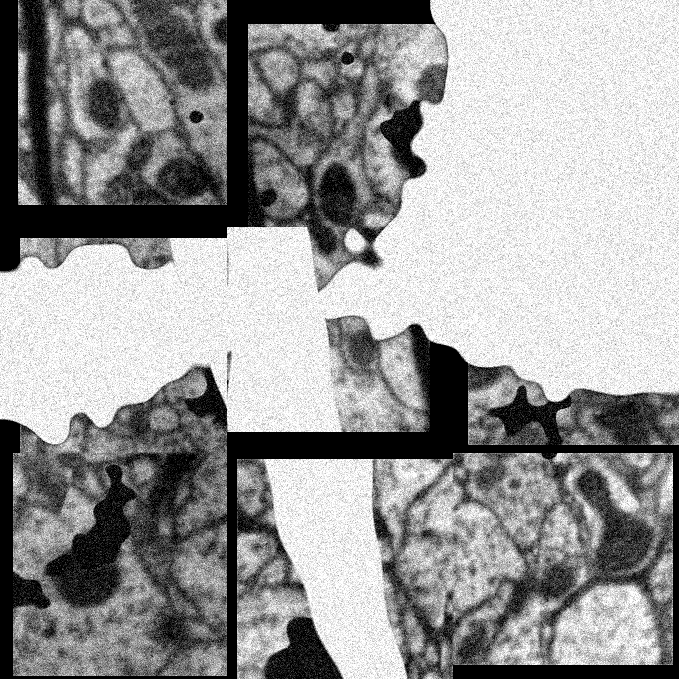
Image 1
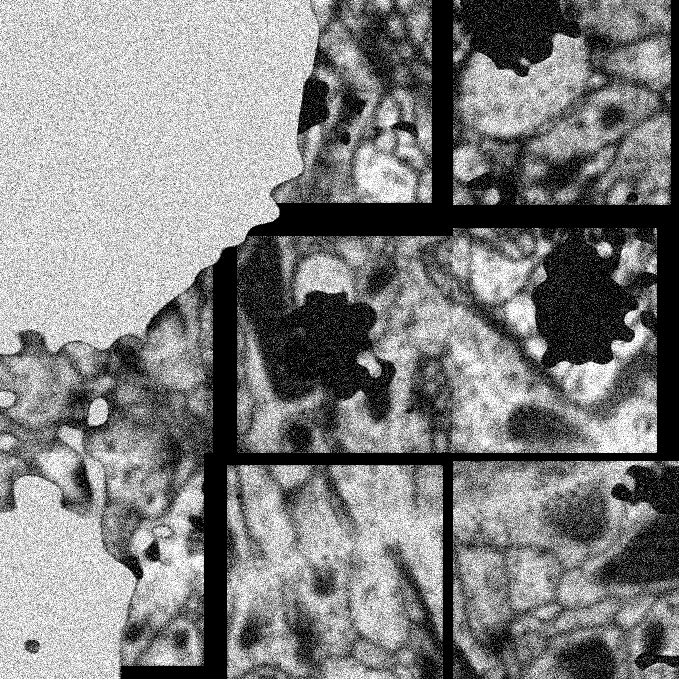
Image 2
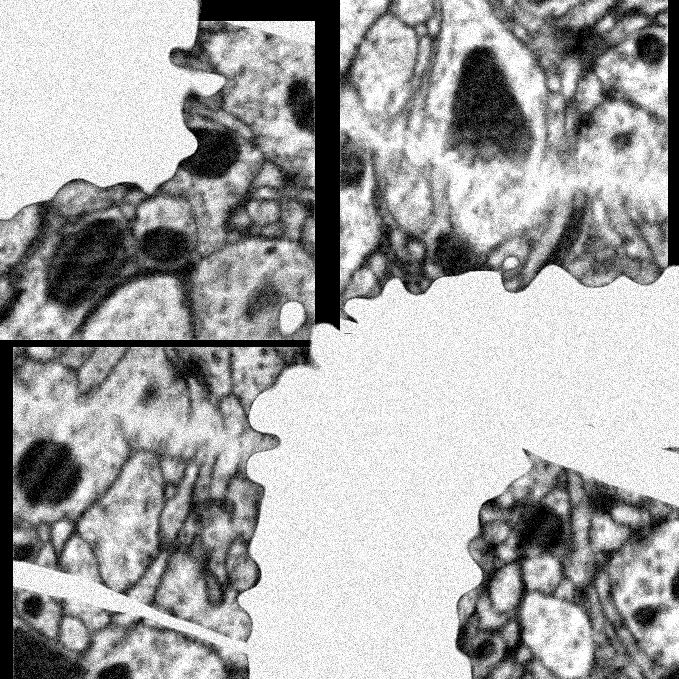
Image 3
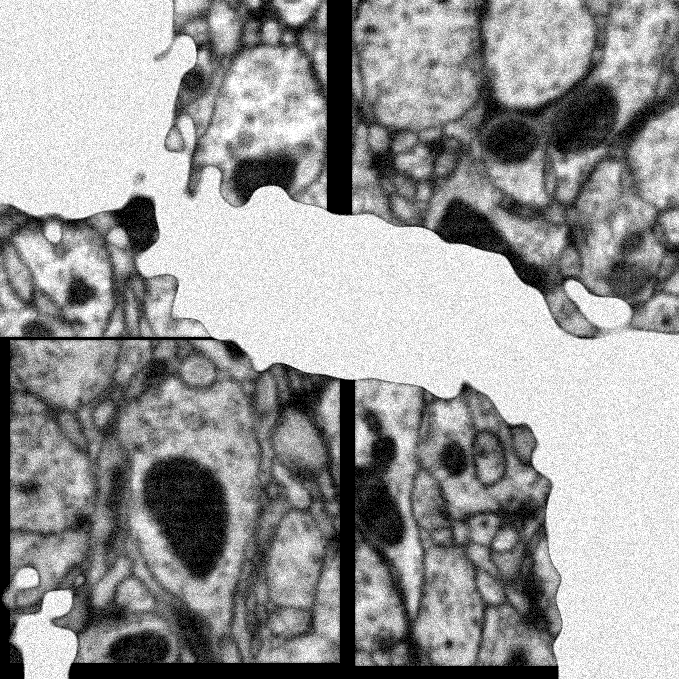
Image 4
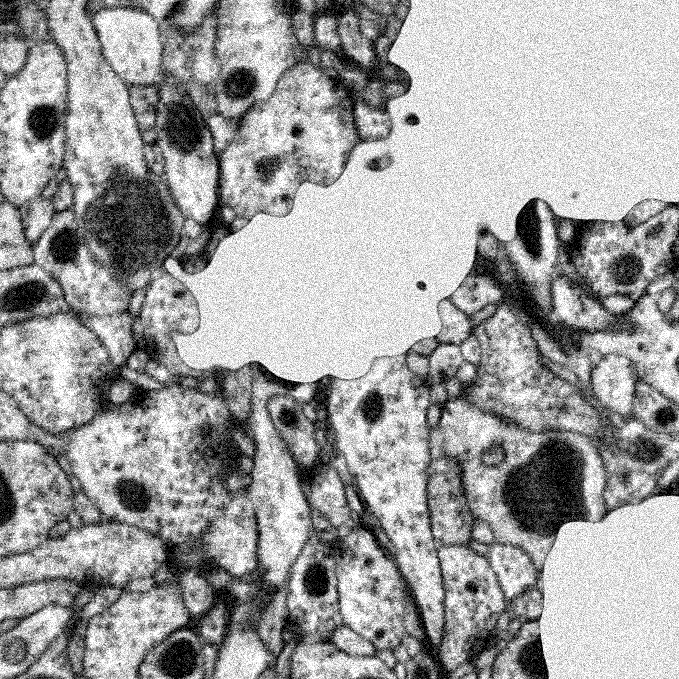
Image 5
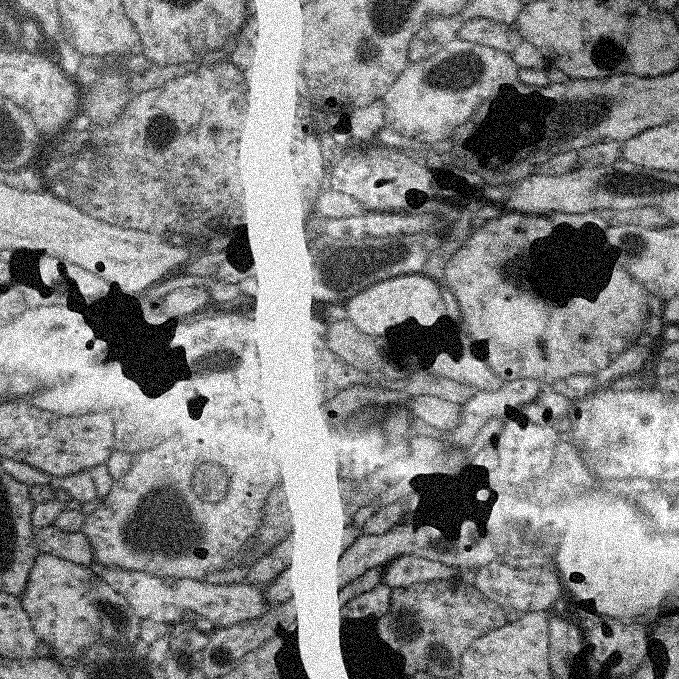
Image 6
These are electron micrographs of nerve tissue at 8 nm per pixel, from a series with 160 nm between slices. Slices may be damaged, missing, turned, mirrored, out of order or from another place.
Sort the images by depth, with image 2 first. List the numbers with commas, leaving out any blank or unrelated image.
2, 5, 6, 1, 4, 3

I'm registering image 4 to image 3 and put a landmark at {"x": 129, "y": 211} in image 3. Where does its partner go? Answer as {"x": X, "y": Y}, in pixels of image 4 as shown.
{"x": 541, "y": 164}

